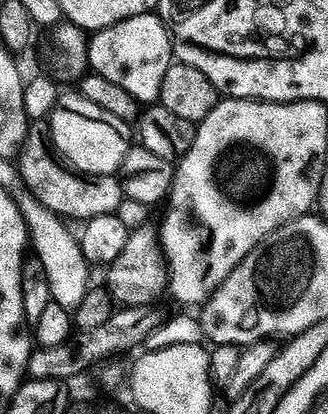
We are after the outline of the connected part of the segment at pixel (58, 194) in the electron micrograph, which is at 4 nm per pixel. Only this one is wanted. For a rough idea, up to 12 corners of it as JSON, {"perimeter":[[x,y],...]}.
{"perimeter":[[47,120],[17,153],[41,209],[78,222],[115,212],[118,175],[90,176],[60,156]]}

